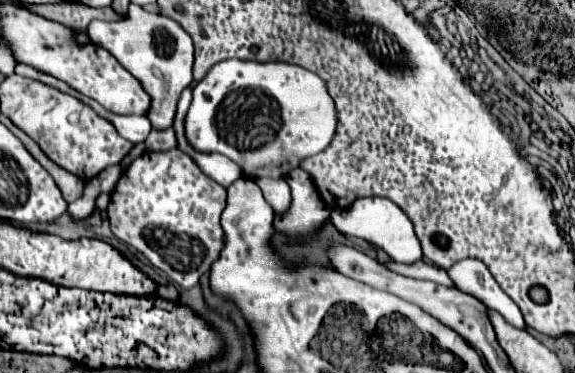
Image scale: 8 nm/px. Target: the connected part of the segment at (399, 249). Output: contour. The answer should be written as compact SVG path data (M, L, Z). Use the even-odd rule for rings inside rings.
M364 197L354 201L348 209L334 209L330 221L340 233L348 237L360 237L384 249L398 263L416 263L422 259L422 245L414 233L412 221L396 203L384 197Z

